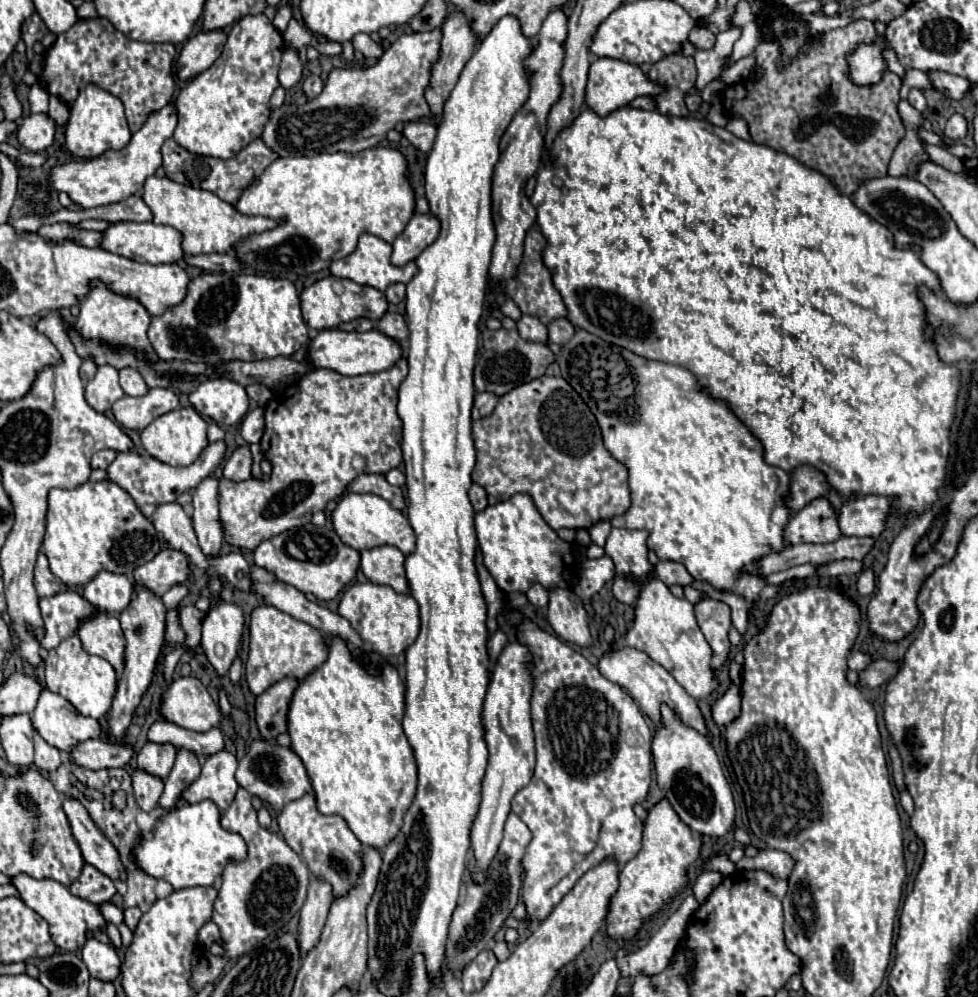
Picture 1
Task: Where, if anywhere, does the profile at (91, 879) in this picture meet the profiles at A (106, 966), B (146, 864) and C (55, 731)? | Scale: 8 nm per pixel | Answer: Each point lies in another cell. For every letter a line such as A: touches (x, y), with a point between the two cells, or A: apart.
A: apart
B: apart
C: apart

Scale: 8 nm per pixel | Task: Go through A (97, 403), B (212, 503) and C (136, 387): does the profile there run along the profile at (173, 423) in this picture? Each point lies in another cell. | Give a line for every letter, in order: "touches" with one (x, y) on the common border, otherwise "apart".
A: apart
B: apart
C: apart

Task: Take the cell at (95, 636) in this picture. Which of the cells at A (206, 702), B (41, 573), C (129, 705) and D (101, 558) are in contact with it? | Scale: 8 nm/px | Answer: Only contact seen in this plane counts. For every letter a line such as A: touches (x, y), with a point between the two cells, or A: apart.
A: apart
B: apart
C: touches (125, 643)
D: apart

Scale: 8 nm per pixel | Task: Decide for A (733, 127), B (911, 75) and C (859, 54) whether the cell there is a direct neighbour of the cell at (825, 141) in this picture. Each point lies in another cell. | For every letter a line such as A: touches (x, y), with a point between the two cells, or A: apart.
A: touches (746, 124)
B: touches (899, 88)
C: touches (848, 67)

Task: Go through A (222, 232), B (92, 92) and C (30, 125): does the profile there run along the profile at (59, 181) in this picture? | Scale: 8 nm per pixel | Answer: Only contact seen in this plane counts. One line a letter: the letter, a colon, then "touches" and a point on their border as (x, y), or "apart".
A: touches (144, 182)
B: touches (106, 151)
C: apart

